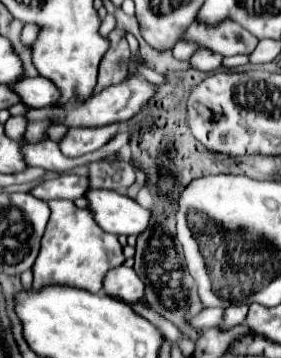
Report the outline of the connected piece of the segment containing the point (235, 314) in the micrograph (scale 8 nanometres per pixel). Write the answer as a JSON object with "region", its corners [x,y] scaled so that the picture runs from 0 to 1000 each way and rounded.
{"region":[[[826,849],[797,866],[797,888],[790,888],[790,905],[776,916],[797,922],[797,916],[826,916],[826,905],[861,905],[875,894],[875,877],[883,877],[875,849]]]}

